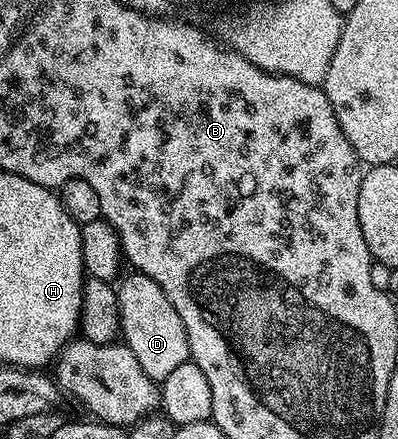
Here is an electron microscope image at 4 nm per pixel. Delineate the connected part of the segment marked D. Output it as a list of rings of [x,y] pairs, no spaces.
[[[129,272],[124,282],[119,282],[116,289],[118,299],[118,315],[120,316],[120,337],[123,344],[134,351],[134,359],[138,359],[142,371],[151,381],[164,381],[166,375],[171,375],[181,363],[190,360],[188,351],[188,336],[182,323],[182,315],[174,311],[174,303],[166,299],[166,291],[150,279],[150,275]]]

